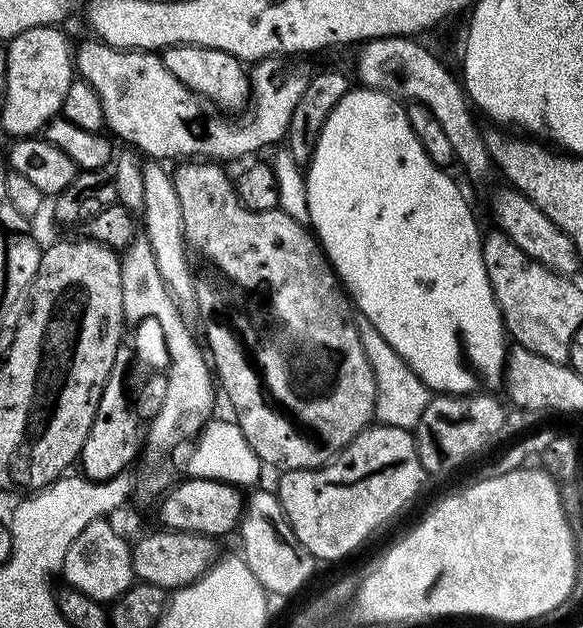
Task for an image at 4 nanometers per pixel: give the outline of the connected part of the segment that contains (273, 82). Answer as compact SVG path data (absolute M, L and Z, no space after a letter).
M98 38L83 40L73 52L73 63L78 79L84 80L93 90L97 90L97 98L101 98L101 110L105 110L106 127L112 137L120 136L128 140L144 157L155 162L167 160L182 161L184 158L202 158L207 162L228 162L239 160L242 156L251 156L270 144L275 144L287 135L287 127L293 117L293 110L301 96L305 94L308 73L294 68L294 63L284 62L279 58L260 60L250 69L250 99L249 107L242 114L236 115L236 120L230 120L230 115L208 106L205 100L196 92L191 91L170 73L165 66L162 55L151 50L128 50L126 48L110 48Z

